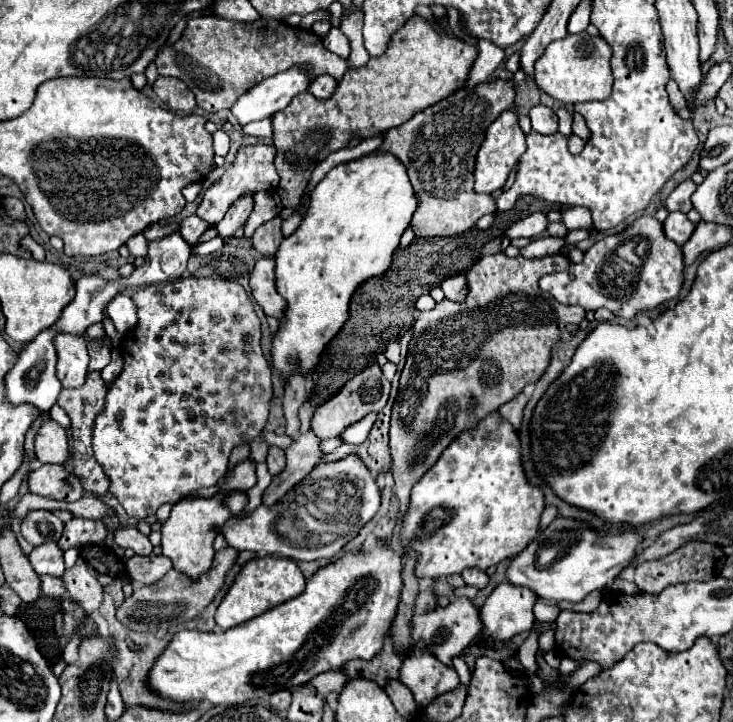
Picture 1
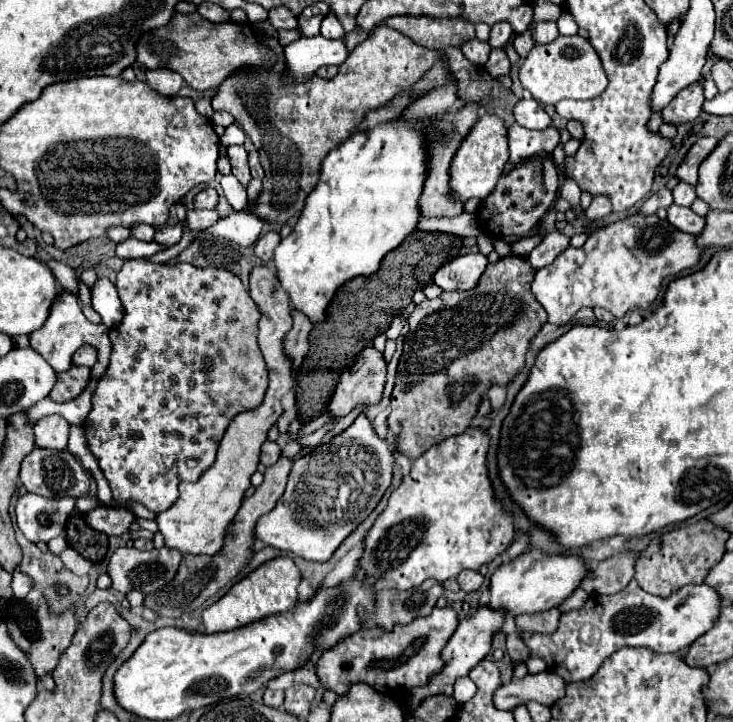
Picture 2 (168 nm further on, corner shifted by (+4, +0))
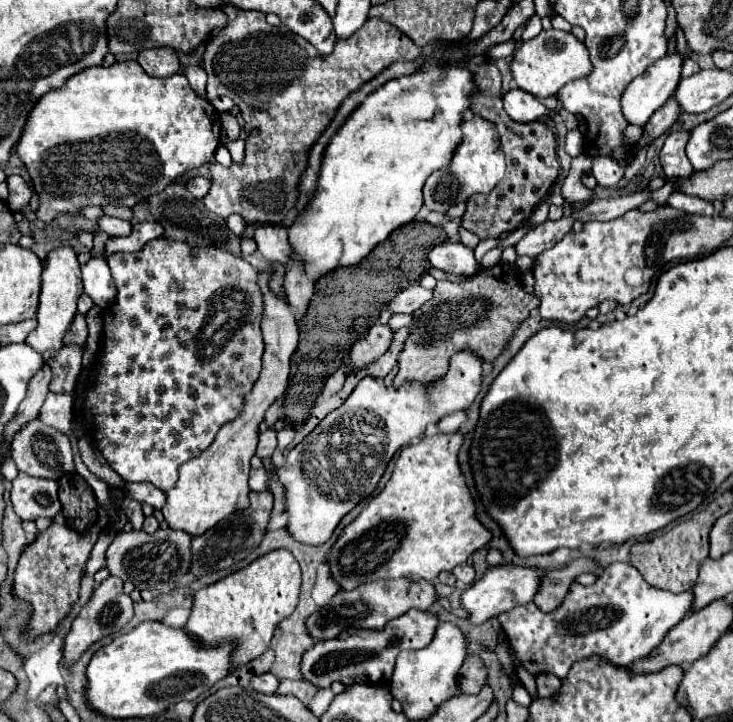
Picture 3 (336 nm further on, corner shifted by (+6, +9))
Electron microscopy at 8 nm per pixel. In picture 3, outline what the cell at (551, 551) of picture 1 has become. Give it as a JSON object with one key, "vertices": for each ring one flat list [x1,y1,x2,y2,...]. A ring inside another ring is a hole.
{"vertices":[[518,565,490,567,480,581,470,585,460,595,460,603,462,603,464,611,468,613,466,621,472,625,482,625,484,621,490,621,490,619,498,617,500,613,514,609,516,605,526,605,526,603,534,601,534,595,538,591,538,583,540,583,540,573,536,569,518,567]]}

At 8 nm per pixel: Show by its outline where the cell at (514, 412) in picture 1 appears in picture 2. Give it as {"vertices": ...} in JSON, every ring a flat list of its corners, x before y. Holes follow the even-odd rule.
{"vertices":[[494,386,494,388,488,392,488,398,490,398,490,406,492,406,494,412,502,410,502,406,504,406,504,402,506,402,506,388]]}

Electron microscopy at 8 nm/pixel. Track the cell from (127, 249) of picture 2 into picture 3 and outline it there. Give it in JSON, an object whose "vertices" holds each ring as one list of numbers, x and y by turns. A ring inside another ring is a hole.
{"vertices":[[102,215,98,221,98,227,102,231,106,231,108,235,112,237,120,237,120,235,128,235,132,231,132,225,130,221,124,221,124,219,118,219,118,217,108,217,108,215]]}

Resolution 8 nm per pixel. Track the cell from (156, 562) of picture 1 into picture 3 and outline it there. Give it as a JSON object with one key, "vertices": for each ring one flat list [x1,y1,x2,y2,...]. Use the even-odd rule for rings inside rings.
{"vertices":[[158,529,152,535,146,531,120,531,106,551,108,569,114,577,120,577,122,581,132,581,138,591,150,589,158,593,170,593,190,569,190,541,190,533,174,529]]}

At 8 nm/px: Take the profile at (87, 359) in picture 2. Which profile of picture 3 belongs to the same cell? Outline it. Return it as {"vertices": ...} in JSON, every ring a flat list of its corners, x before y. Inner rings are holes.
{"vertices":[[76,313,76,321,72,321,72,325,68,329,68,335,64,335,64,345,70,345,70,343,84,345,86,337,88,337,88,327,86,327,84,315]]}

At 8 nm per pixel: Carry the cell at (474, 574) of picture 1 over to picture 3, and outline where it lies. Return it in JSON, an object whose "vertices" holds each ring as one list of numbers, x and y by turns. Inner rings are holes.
{"vertices":[[462,563,462,565,454,567,452,573,454,573,454,577,456,577,458,581,462,581,462,583,466,583,466,585,472,585,472,583,474,583,474,567,472,567,472,565]]}

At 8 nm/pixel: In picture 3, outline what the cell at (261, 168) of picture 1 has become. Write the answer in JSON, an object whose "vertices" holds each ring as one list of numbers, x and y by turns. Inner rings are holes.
{"vertices":[[192,177,186,181,186,189,196,197,196,199,202,199,208,189,210,189,210,181,206,177]]}

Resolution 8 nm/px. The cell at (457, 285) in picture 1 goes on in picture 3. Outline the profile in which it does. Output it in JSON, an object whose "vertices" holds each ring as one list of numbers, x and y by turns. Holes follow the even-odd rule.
{"vertices":[[440,243,432,247,428,253,428,261,432,267,448,273,458,273,468,277,476,273,474,251,470,247,464,247,462,243]]}

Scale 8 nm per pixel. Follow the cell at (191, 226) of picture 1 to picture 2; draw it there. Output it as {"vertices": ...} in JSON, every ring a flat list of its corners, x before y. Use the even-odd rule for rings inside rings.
{"vertices":[[182,224,162,226,156,230,156,236,154,236,154,240,158,244,164,244,164,246,174,246,180,242,180,238,182,238]]}

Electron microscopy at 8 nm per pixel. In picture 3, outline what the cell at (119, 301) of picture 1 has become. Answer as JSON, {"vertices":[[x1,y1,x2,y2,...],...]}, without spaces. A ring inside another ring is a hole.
{"vertices":[[92,257,90,261,84,263,82,283,84,283,84,293,88,293,92,301,102,309,106,309,116,297,116,287,108,263,102,257]]}

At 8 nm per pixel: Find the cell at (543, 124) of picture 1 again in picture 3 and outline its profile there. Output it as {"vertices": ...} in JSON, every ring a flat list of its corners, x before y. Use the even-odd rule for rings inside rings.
{"vertices":[[520,89,506,91,502,101,504,101,506,113,518,123,530,123,530,121,536,121,536,119,548,115,546,107,536,97,532,97,530,93,524,93]]}

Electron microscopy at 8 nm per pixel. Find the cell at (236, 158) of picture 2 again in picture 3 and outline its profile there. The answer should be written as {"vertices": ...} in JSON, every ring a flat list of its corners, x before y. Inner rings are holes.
{"vertices":[[226,111,226,113,220,115,220,119,222,119,222,127,224,127,224,131,226,131,232,139,236,139,238,133,240,133,240,125,238,125,236,117,234,117,230,111]]}

